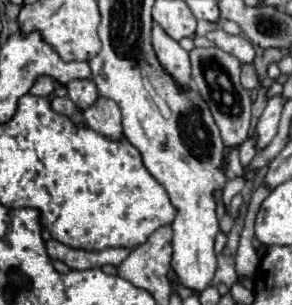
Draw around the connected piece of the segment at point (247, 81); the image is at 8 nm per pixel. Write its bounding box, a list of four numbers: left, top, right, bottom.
[242,64,258,90]

